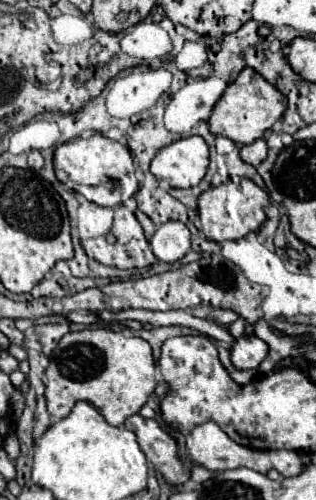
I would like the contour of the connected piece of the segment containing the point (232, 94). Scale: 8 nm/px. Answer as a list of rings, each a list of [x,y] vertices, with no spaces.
[[[244,68],[240,76],[232,84],[228,84],[226,92],[214,106],[212,116],[208,120],[210,132],[214,136],[226,136],[236,144],[252,144],[254,140],[262,138],[274,126],[276,120],[282,118],[286,108],[288,102],[280,90],[270,86],[270,82],[266,82],[256,70]]]

